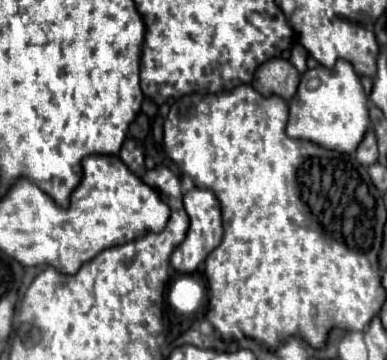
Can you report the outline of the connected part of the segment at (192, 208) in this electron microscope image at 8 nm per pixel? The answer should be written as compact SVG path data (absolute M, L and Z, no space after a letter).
M193 188L191 192L187 192L183 196L183 202L185 202L185 212L189 216L189 230L187 230L187 238L171 254L171 266L181 274L191 274L201 266L201 262L207 258L207 254L213 252L221 244L223 226L221 226L219 202L211 190Z

